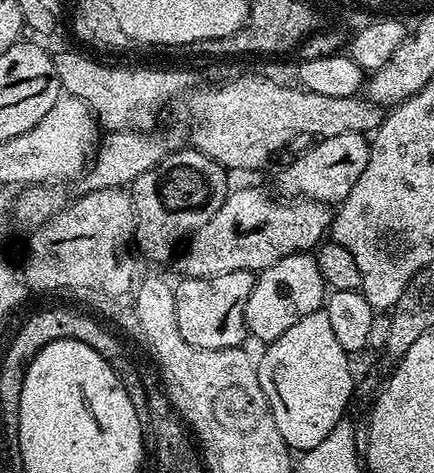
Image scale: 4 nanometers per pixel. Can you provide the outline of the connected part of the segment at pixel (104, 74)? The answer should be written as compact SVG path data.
M64 52L55 57L56 73L61 89L67 95L78 98L96 117L97 125L108 130L135 130L148 132L156 120L156 115L171 102L175 96L183 97L189 91L188 76L176 68L111 68L108 64L99 64L80 52Z

